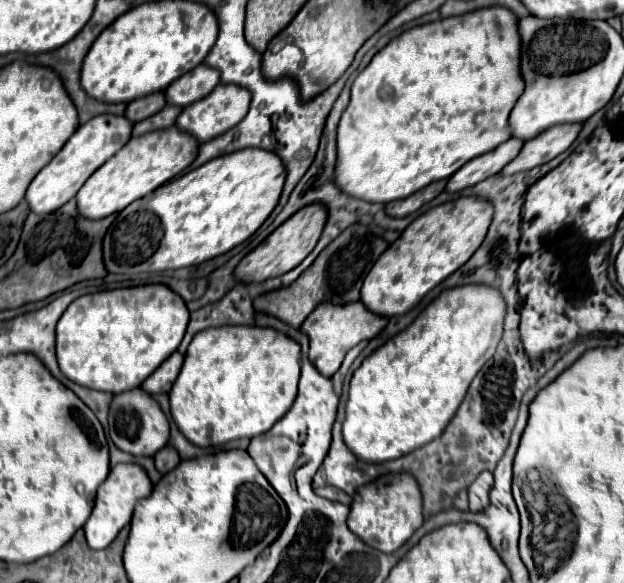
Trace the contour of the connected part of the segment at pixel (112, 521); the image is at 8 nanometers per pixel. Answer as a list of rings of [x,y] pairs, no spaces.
[[[116,464],[110,470],[108,478],[100,484],[94,510],[84,524],[88,546],[94,550],[106,548],[118,536],[118,532],[130,522],[136,502],[140,498],[146,498],[150,492],[152,492],[152,482],[150,482],[150,478],[142,466],[138,466],[138,464]]]

